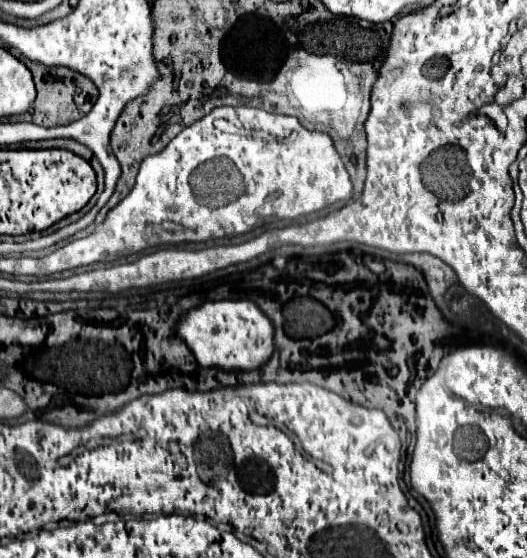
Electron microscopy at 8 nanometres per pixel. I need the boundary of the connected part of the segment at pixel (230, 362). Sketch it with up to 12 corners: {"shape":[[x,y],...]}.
{"shape":[[250,300],[192,308],[178,332],[202,368],[256,370],[274,324]]}

